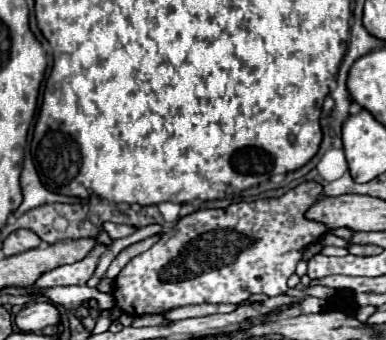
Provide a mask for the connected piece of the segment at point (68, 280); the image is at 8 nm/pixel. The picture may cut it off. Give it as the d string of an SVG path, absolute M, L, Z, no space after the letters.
M99 244L97 250L93 250L93 254L89 254L89 258L83 258L81 262L75 262L73 266L59 266L57 270L51 270L47 274L43 274L37 280L37 288L53 288L53 286L83 286L89 276L95 272L95 264L97 258L103 254L105 244Z

